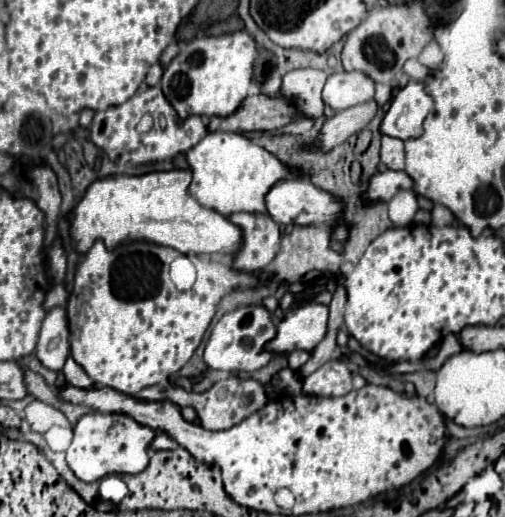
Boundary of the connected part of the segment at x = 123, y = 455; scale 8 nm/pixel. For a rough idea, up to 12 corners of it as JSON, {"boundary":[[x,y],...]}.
{"boundary":[[88,413],[66,461],[86,483],[142,473],[156,431],[124,413]]}

